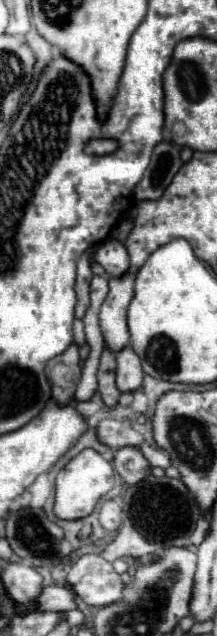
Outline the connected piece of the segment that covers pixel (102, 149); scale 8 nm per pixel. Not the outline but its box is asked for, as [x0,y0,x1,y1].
[84,138,118,156]

